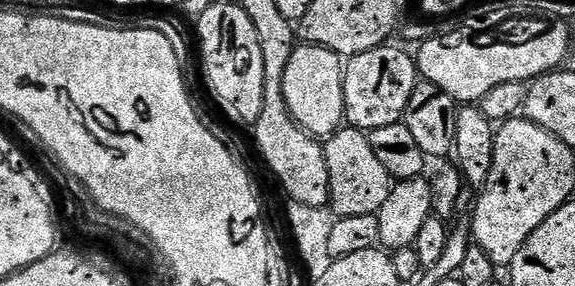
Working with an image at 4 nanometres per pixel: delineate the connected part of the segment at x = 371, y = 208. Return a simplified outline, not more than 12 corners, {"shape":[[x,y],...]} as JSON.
{"shape":[[368,132],[326,136],[329,206],[344,219],[378,215],[393,180]]}

